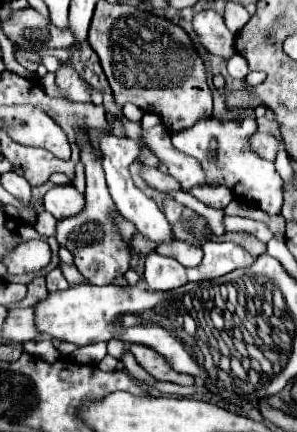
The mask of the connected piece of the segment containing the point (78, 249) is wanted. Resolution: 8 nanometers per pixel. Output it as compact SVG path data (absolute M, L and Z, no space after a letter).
M79 133L79 141L81 141L81 161L85 163L85 175L87 175L87 207L75 217L57 221L55 239L59 245L67 247L73 253L77 269L89 283L109 285L115 277L123 275L129 269L131 247L119 237L115 225L113 225L111 213L115 211L115 205L105 187L107 183L105 183L101 159L99 159L93 143L87 139L87 133Z

